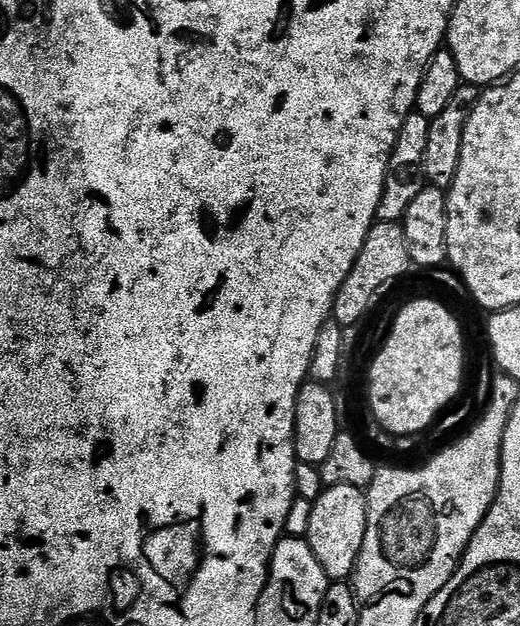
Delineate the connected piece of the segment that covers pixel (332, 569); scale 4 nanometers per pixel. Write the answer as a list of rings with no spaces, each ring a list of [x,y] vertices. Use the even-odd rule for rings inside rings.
[[[332,485],[323,490],[322,496],[312,503],[312,517],[308,521],[305,540],[309,543],[316,561],[320,561],[320,569],[324,569],[327,580],[346,581],[358,568],[358,558],[364,545],[366,532],[366,491],[352,485]]]

